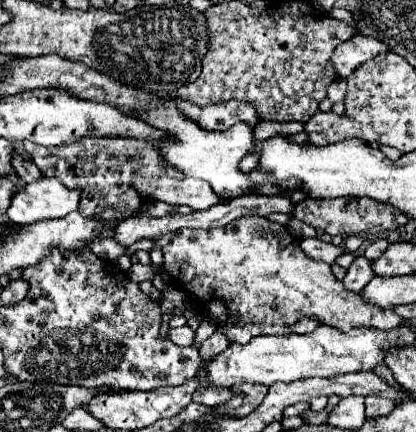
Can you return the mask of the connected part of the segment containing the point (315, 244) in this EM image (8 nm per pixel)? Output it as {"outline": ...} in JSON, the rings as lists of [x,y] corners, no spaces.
{"outline":[[[317,237],[313,239],[301,239],[301,249],[307,257],[315,259],[315,261],[323,261],[327,265],[333,265],[335,259],[343,253],[343,247],[335,247],[333,243],[325,243]]]}

